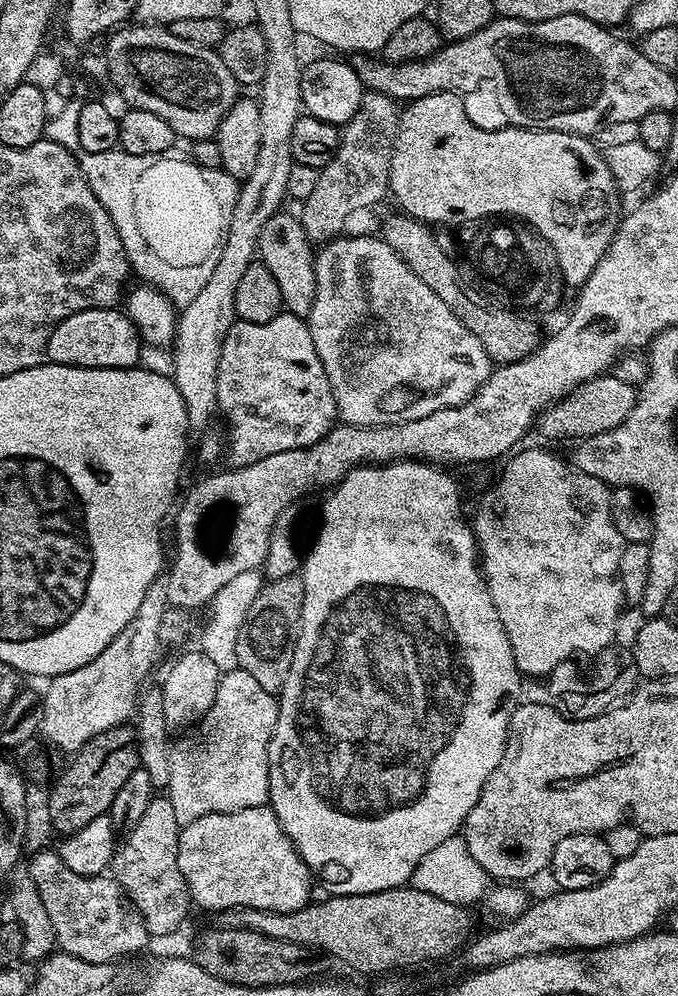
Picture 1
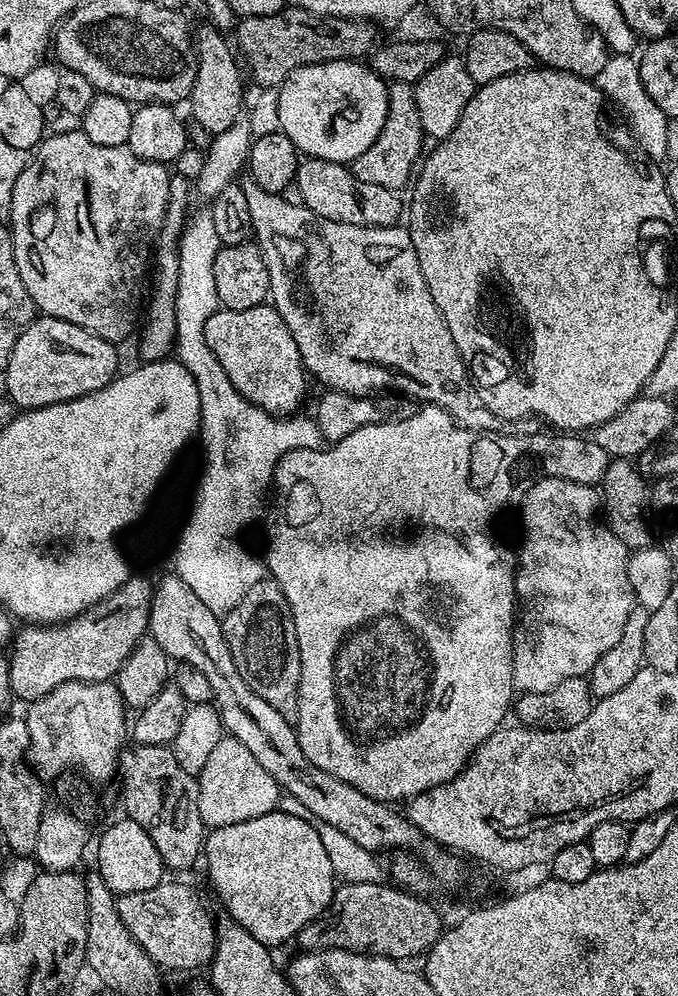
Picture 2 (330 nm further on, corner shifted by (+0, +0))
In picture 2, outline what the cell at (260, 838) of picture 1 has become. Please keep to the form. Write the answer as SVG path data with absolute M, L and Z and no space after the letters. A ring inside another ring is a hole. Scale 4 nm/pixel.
M277 810L270 814L262 814L262 818L250 818L246 822L234 822L230 826L211 829L204 841L202 856L205 861L208 859L208 876L212 879L212 884L217 894L220 895L220 900L224 903L225 910L232 915L229 917L235 923L241 924L251 936L258 938L258 942L263 944L275 946L275 944L284 944L287 940L295 941L306 925L311 923L312 920L319 920L333 905L332 895L336 893L338 887L336 871L330 862L330 854L326 854L326 846L322 846L322 838L318 834L316 824L311 819L303 816L291 816Z

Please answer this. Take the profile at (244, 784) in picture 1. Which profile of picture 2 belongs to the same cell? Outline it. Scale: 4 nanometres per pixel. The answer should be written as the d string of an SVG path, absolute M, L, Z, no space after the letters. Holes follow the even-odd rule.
M227 734L220 737L218 746L214 746L214 754L210 754L206 766L202 766L198 779L198 810L202 814L202 822L209 829L262 818L262 814L277 811L282 795L280 785L262 768L258 758L254 758L242 742Z

